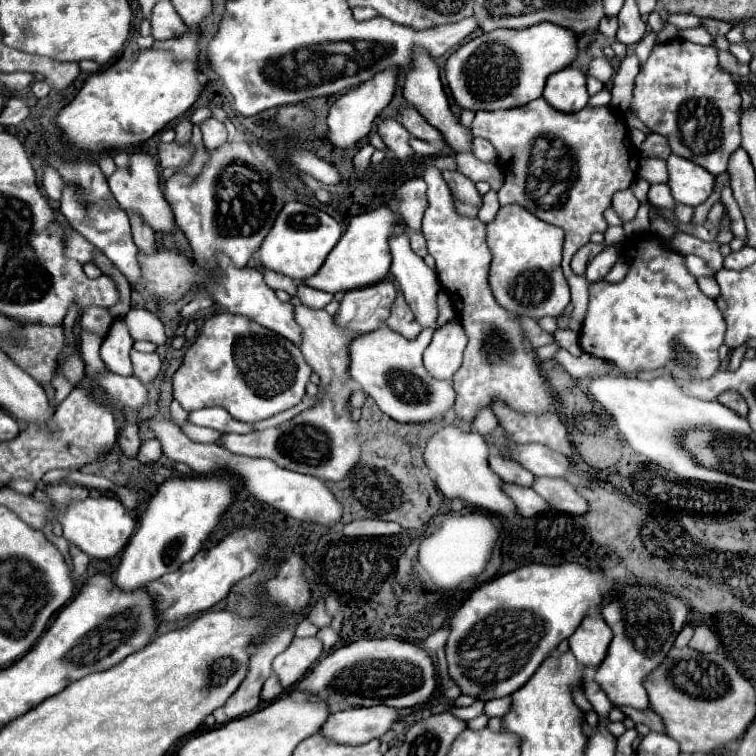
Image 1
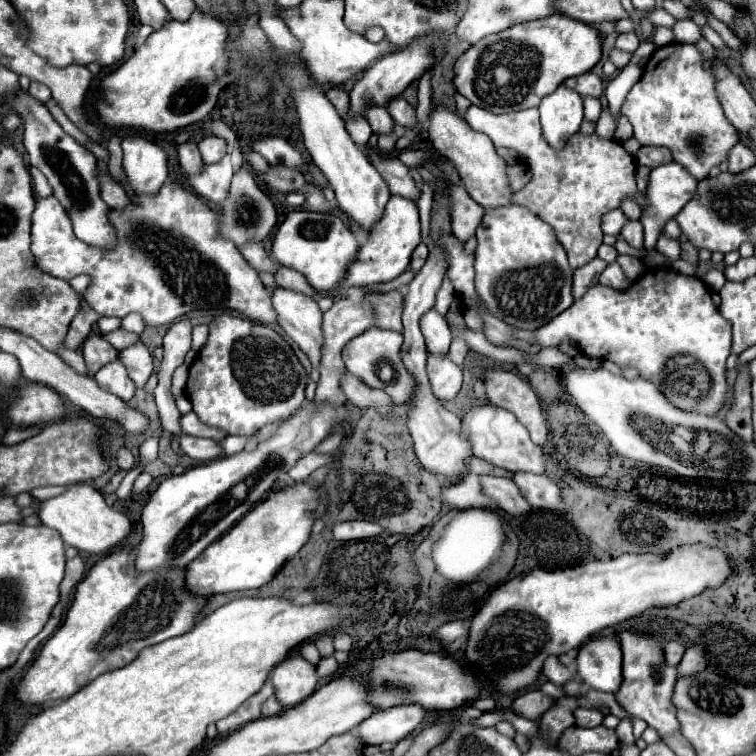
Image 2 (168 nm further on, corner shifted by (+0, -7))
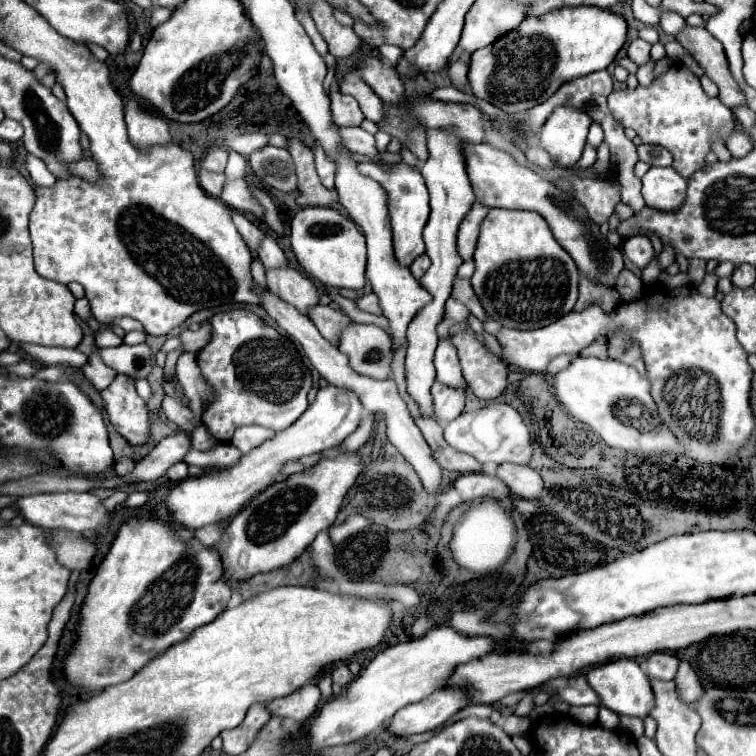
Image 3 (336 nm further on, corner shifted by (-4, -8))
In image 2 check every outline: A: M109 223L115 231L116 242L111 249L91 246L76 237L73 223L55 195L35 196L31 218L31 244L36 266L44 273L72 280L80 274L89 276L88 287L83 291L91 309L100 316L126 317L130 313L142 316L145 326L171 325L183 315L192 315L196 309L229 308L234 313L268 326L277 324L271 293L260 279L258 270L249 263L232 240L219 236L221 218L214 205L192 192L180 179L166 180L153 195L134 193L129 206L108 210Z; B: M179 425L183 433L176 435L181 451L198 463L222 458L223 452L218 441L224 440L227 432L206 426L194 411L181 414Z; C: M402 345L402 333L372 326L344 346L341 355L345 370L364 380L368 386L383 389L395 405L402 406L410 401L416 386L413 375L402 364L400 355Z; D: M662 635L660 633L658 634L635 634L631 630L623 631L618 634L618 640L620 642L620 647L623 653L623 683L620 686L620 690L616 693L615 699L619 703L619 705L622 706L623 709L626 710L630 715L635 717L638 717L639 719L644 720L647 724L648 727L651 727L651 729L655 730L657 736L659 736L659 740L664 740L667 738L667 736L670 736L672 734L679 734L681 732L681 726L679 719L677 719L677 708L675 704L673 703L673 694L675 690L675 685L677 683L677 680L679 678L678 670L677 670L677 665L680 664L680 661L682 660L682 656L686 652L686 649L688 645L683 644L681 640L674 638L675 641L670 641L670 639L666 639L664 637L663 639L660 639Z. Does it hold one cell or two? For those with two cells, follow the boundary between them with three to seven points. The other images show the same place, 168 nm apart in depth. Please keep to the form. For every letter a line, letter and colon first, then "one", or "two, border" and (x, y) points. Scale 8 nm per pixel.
A: one
B: two, border (183, 433), (207, 437), (217, 441)
C: one
D: two, border (666, 639), (662, 648), (663, 658), (668, 664), (676, 666)

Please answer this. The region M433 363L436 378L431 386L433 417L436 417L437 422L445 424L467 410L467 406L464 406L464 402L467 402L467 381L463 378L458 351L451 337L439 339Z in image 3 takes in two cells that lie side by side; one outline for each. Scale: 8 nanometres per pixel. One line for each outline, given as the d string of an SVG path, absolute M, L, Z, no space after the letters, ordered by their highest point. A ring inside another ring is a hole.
M451 337L439 339L435 350L434 359L435 378L441 384L455 387L457 390L466 390L467 381L463 378L459 364L458 351L452 343Z
M435 380L431 386L431 396L433 417L436 417L436 421L441 424L455 420L462 411L467 410L467 406L464 406L464 402L467 402L465 390L457 390Z

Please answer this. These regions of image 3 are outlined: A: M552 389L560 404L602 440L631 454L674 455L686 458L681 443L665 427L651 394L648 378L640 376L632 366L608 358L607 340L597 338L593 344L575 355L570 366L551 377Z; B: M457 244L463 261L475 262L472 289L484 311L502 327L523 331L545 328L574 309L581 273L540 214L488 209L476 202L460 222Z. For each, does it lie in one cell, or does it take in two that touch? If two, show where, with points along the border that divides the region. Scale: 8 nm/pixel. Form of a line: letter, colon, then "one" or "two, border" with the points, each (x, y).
A: two, border (579, 355), (583, 357), (594, 356), (601, 359), (607, 358)
B: two, border (488, 209), (479, 225), (472, 259)

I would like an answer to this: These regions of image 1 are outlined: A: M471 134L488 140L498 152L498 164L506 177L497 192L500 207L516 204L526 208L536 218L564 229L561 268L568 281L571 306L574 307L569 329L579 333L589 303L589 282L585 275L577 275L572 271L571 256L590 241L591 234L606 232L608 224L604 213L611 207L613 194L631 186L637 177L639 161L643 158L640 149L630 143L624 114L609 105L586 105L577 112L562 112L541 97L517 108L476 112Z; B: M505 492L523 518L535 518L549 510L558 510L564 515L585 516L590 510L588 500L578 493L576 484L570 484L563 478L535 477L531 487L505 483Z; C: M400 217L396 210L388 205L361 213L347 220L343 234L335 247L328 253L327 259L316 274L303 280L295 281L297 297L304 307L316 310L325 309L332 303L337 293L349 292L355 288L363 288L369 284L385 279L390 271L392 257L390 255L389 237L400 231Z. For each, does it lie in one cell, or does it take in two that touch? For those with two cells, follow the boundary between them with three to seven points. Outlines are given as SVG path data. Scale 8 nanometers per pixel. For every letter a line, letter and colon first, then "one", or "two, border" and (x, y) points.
A: one
B: two, border (531, 486), (542, 498), (551, 509)
C: two, border (297, 285), (304, 283), (315, 289), (328, 291), (333, 295)

